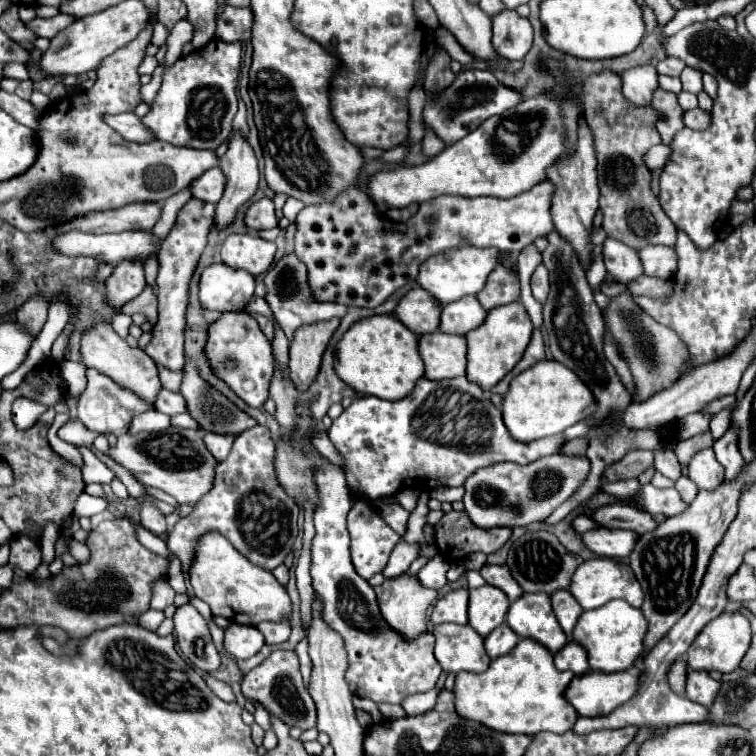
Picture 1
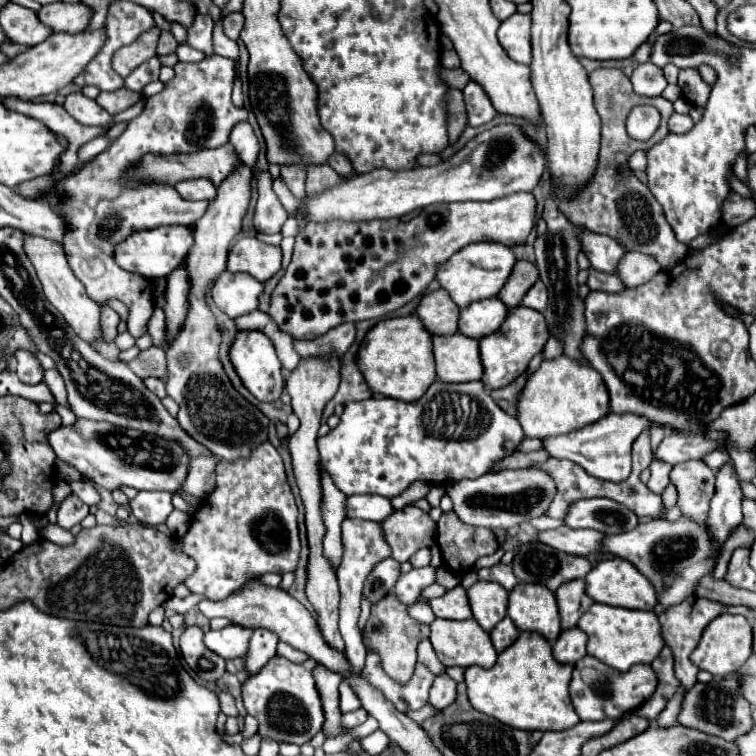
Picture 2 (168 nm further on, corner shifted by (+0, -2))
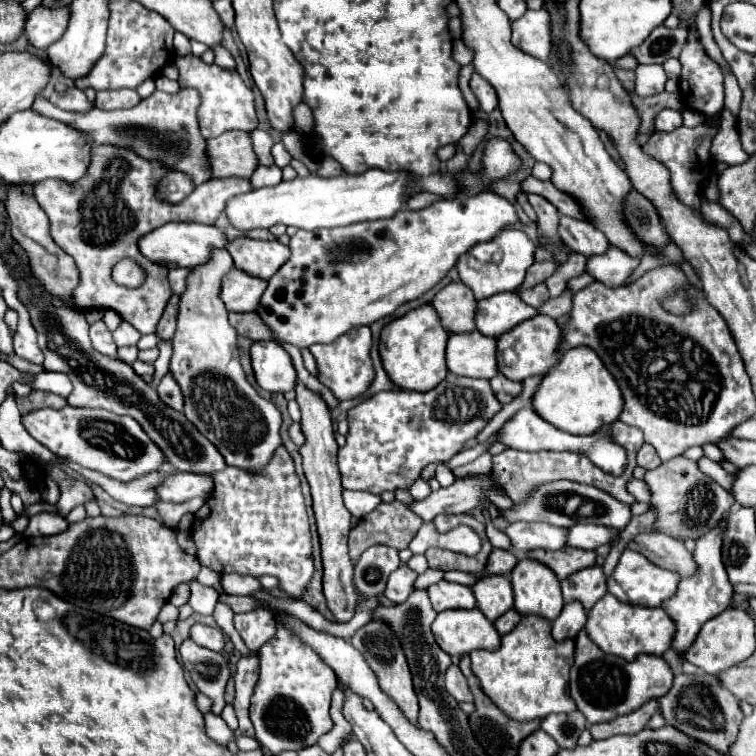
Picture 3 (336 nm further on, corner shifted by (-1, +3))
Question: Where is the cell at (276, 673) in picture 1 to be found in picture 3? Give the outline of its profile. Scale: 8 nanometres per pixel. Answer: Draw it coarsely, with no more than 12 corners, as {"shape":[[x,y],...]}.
{"shape":[[282,623],[250,701],[274,755],[332,729],[336,673]]}

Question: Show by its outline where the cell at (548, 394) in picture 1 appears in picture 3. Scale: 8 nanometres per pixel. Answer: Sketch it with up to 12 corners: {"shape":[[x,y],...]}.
{"shape":[[568,349],[532,405],[554,427],[590,435],[624,399],[594,349]]}

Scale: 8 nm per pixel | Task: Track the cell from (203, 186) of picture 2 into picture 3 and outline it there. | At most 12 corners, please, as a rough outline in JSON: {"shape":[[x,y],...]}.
{"shape":[[170,171],[158,181],[158,199],[180,203],[194,191],[186,173]]}

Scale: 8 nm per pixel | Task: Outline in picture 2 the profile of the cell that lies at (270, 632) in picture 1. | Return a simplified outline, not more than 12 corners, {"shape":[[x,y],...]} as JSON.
{"shape":[[257,628],[247,650],[247,672],[257,674],[275,654],[277,636]]}

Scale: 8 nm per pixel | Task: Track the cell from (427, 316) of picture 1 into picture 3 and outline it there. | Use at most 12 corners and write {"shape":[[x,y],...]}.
{"shape":[[450,283],[432,301],[450,333],[474,331],[476,297]]}

